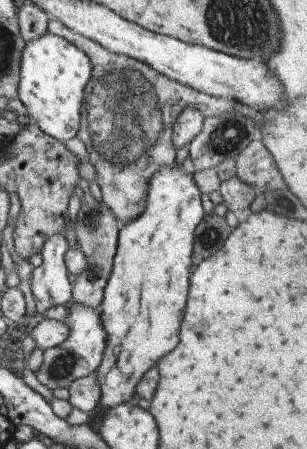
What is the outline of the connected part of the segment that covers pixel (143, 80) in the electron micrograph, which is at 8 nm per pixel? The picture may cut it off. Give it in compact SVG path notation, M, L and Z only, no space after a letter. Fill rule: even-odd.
M48 19L47 33L65 39L80 51L83 51L90 60L91 79L87 83L86 92L83 93L82 120L79 121L77 138L84 143L90 164L94 164L95 181L98 184L98 189L100 189L102 202L106 205L108 211L115 216L118 227L122 227L141 214L145 206L149 179L162 168L175 165L175 149L171 144L171 131L172 124L180 111L184 111L186 108L195 108L204 118L236 113L252 120L255 130L262 123L260 111L256 111L253 107L244 107L234 100L215 98L203 94L160 75L141 61L124 57L124 55L108 53L104 47L100 47L95 41L70 31L58 20Z

